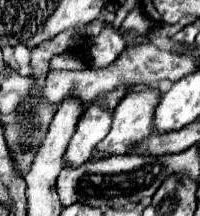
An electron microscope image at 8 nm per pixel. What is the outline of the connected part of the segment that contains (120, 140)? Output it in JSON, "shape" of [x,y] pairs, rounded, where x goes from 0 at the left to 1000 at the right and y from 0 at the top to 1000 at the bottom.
{"shape":[[[730,398],[700,426],[650,426],[600,491],[580,491],[560,593],[480,676],[480,713],[460,713],[460,731],[650,713],[720,639],[760,620],[760,546],[790,463],[800,417],[760,398]]]}

